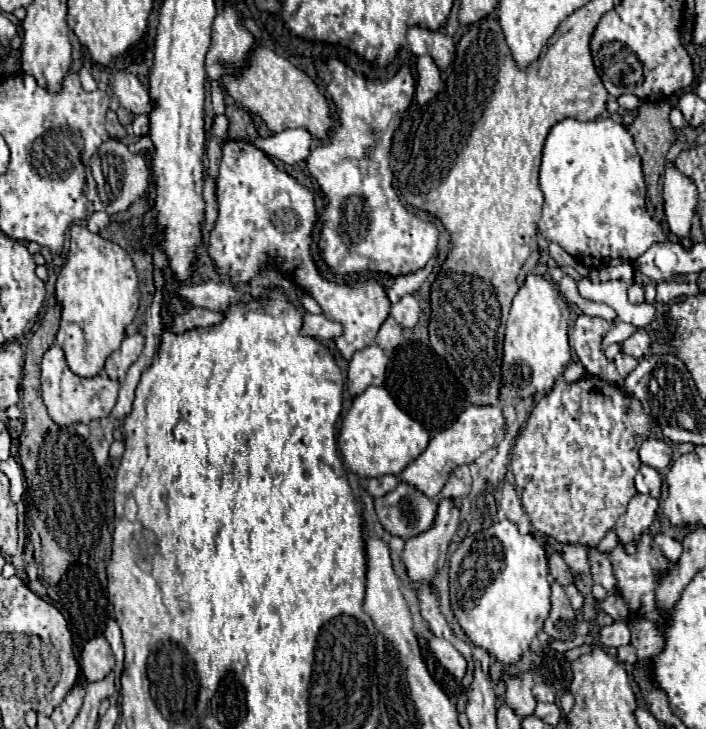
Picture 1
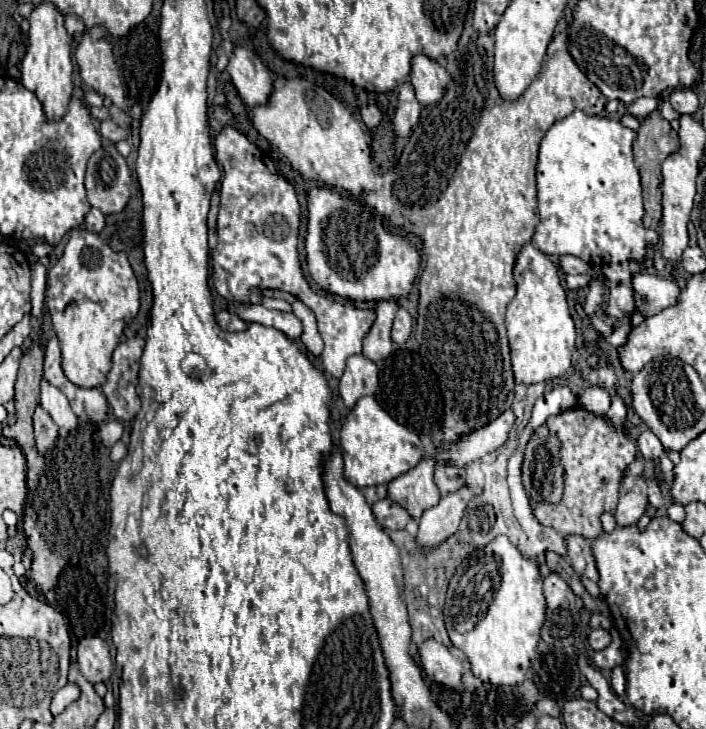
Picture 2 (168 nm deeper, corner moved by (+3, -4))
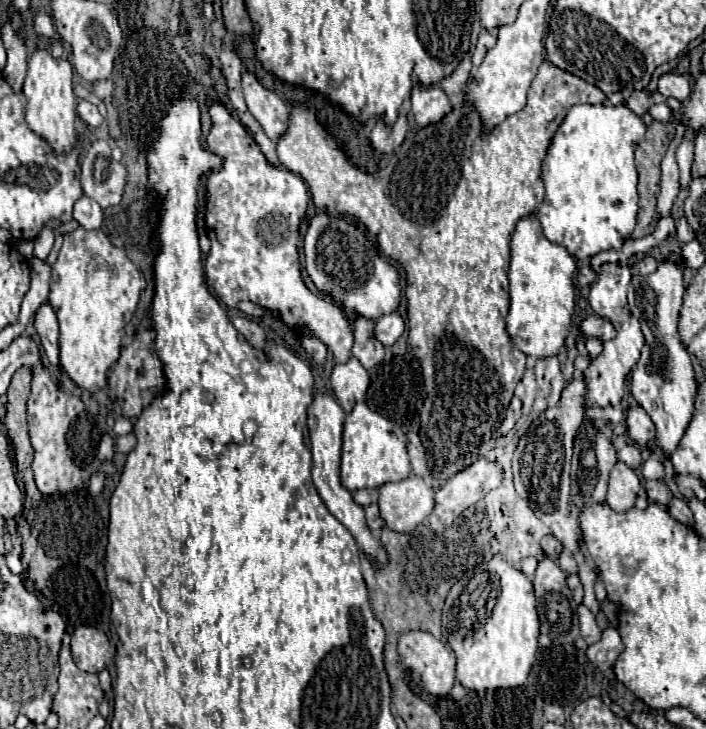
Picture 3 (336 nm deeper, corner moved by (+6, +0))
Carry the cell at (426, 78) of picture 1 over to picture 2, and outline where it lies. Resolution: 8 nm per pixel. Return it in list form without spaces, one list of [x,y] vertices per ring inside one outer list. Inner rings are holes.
[[[405,82],[399,90],[397,90],[397,104],[393,110],[393,134],[399,138],[409,138],[412,128],[419,123],[421,115],[421,104],[415,98],[413,86],[411,82]]]

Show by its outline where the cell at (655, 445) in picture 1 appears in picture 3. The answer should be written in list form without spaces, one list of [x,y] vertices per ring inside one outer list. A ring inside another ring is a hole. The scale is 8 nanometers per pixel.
[[[640,406],[630,408],[630,412],[626,416],[626,424],[628,424],[628,436],[638,446],[646,448],[650,444],[650,440],[654,440],[654,422]]]

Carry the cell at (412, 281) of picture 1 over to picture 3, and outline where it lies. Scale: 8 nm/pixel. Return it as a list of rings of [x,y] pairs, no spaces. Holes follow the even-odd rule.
[[[354,316],[356,342],[352,346],[352,356],[356,356],[364,368],[372,368],[380,364],[384,358],[384,346],[374,338],[374,326],[376,326],[376,320]]]

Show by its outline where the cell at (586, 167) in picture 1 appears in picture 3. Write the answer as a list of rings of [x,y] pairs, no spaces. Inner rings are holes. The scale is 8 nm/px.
[[[576,104],[552,136],[542,160],[546,196],[536,210],[536,220],[544,236],[564,246],[576,260],[604,250],[620,250],[630,238],[638,214],[634,146],[644,138],[644,132],[640,116],[624,104]]]

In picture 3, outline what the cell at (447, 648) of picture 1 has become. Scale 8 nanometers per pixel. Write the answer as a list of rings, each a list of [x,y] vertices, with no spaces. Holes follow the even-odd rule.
[[[422,630],[406,632],[398,640],[398,652],[400,652],[400,662],[412,670],[414,680],[418,684],[422,682],[422,688],[426,692],[430,692],[434,696],[450,694],[450,690],[456,682],[456,656],[442,640],[434,638],[430,632],[422,632]]]

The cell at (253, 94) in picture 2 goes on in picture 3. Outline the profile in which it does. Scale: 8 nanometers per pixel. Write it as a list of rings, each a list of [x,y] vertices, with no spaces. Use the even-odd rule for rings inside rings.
[[[242,72],[242,92],[250,114],[260,122],[270,140],[278,140],[286,130],[288,104],[272,90],[264,88],[252,72]]]

